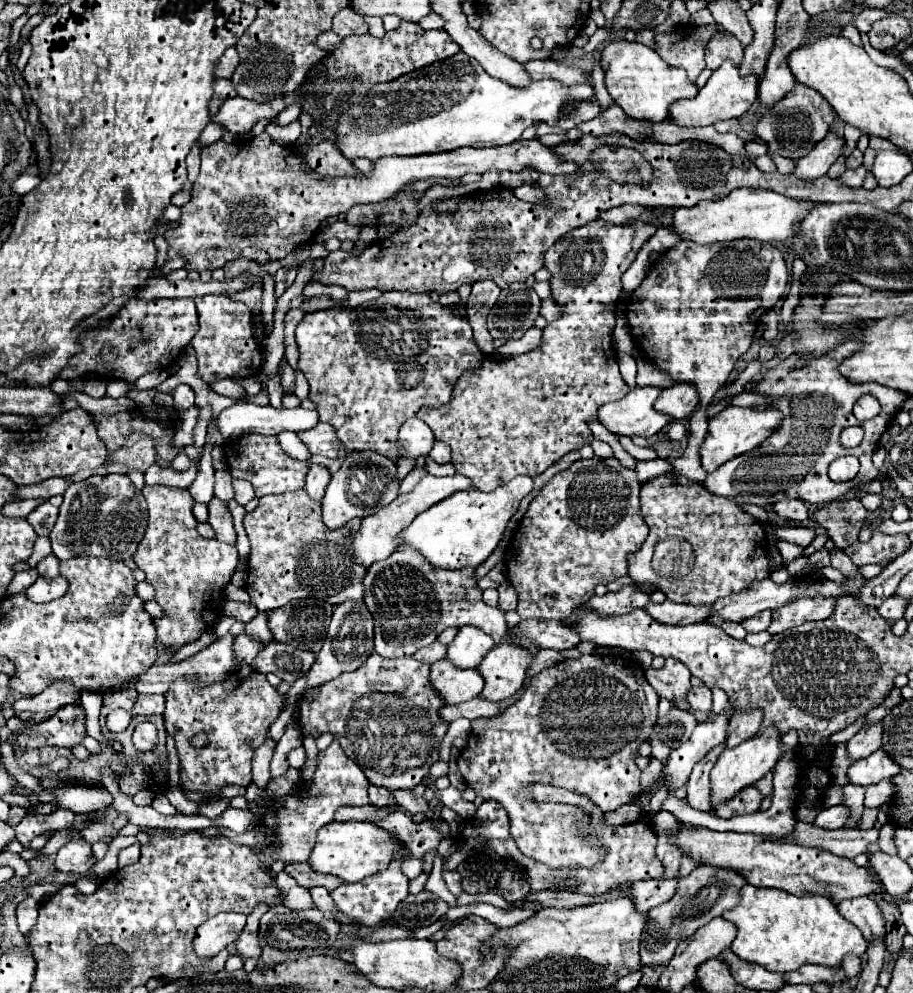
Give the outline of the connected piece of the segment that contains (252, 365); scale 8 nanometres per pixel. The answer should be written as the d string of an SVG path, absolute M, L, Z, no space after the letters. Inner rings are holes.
M225 295L199 297L195 299L195 305L199 311L199 331L191 343L199 359L199 377L205 383L213 383L227 377L245 379L261 373L261 345L255 339L247 305Z

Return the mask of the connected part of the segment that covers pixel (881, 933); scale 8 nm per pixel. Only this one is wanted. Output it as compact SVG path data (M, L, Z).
M857 897L855 901L839 903L837 909L849 923L853 923L863 933L867 941L877 941L881 937L885 939L885 919L879 905L871 897Z

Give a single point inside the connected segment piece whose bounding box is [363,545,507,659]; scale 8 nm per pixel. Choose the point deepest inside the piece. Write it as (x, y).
(411, 601)

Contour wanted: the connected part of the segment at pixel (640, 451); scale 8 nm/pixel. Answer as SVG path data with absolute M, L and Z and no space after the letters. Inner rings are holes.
M619 437L623 449L635 457L637 461L651 461L651 459L657 459L657 453L651 449L651 447L637 447L629 437Z

